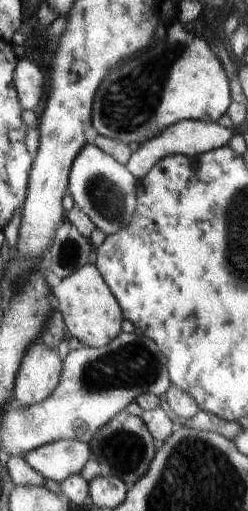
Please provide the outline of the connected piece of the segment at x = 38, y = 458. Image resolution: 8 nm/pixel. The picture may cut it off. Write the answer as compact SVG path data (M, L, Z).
M65 439L40 446L22 457L45 479L60 483L70 474L80 473L92 456L87 443Z

